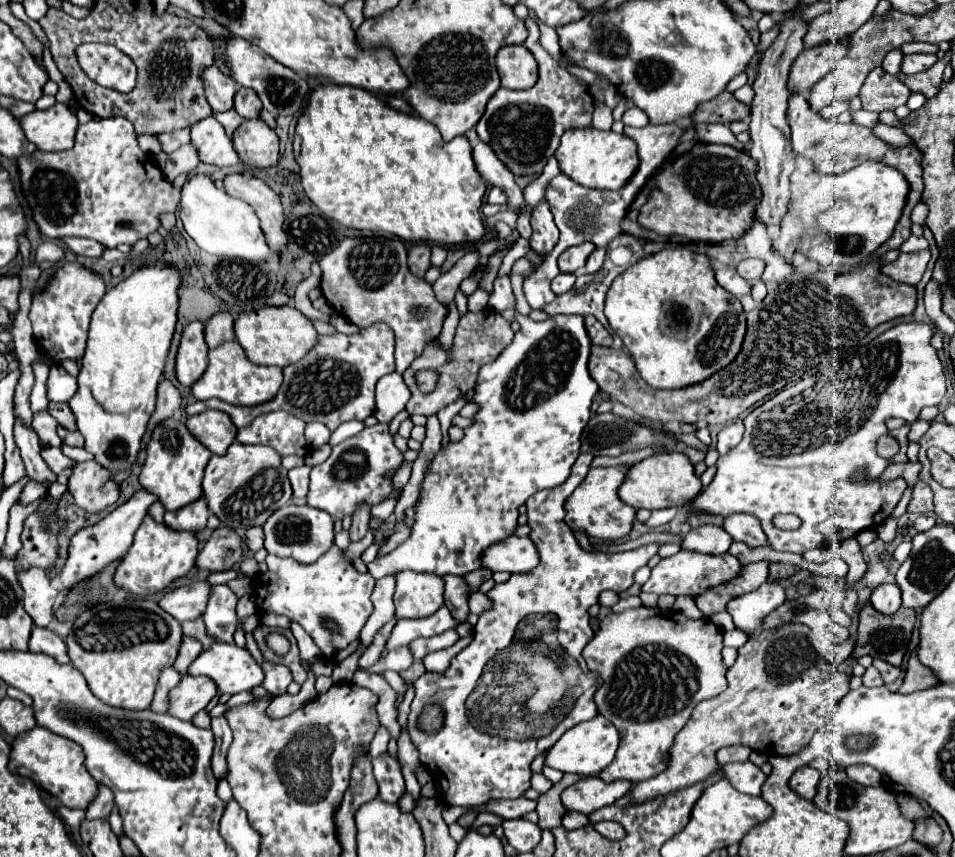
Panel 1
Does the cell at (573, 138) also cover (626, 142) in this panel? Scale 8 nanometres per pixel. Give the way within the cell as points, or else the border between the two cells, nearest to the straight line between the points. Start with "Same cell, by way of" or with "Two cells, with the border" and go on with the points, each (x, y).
Same cell, by way of (610, 159)

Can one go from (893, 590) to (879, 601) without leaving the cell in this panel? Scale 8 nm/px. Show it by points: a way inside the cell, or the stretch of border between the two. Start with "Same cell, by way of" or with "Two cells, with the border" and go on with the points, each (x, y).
Same cell, by way of (887, 598)

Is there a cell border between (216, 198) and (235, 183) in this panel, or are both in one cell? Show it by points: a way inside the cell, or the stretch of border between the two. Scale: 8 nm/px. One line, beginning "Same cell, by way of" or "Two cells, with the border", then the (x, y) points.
Two cells, with the border (224, 191), (228, 195), (244, 201), (256, 212), (266, 241), (274, 255)

